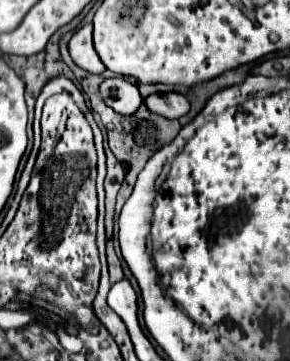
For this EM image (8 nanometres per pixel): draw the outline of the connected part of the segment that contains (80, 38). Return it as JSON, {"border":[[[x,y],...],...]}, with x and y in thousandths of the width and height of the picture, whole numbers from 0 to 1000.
{"border":[[[314,64],[286,69],[238,114],[238,147],[252,158],[252,169],[286,186],[307,202],[355,202],[362,180],[348,175],[328,130],[321,130],[321,108],[314,108]]]}

